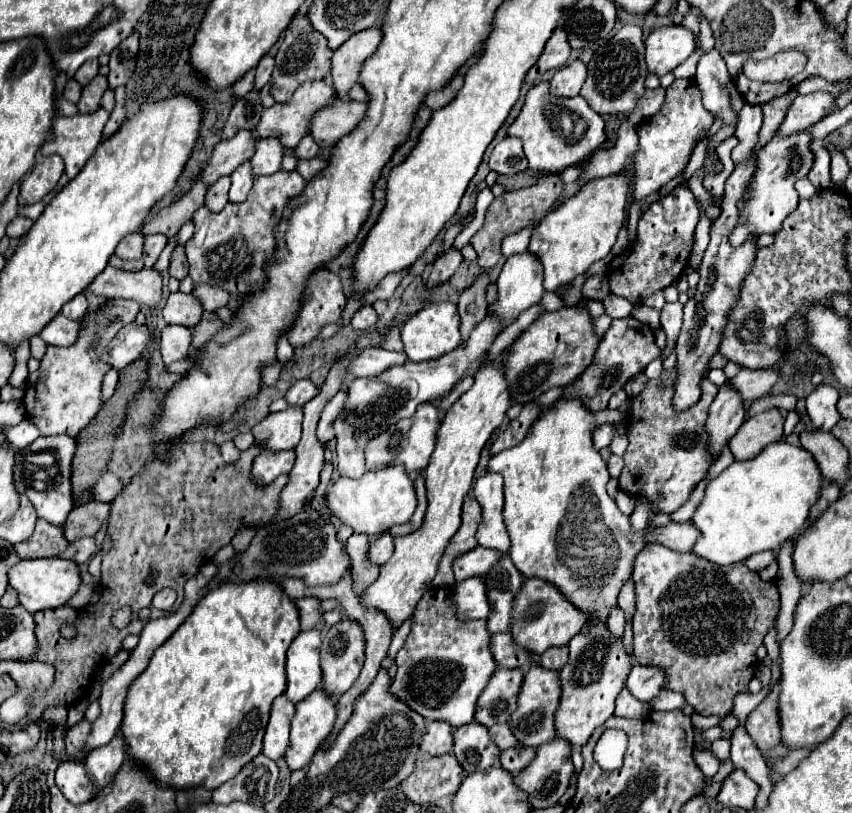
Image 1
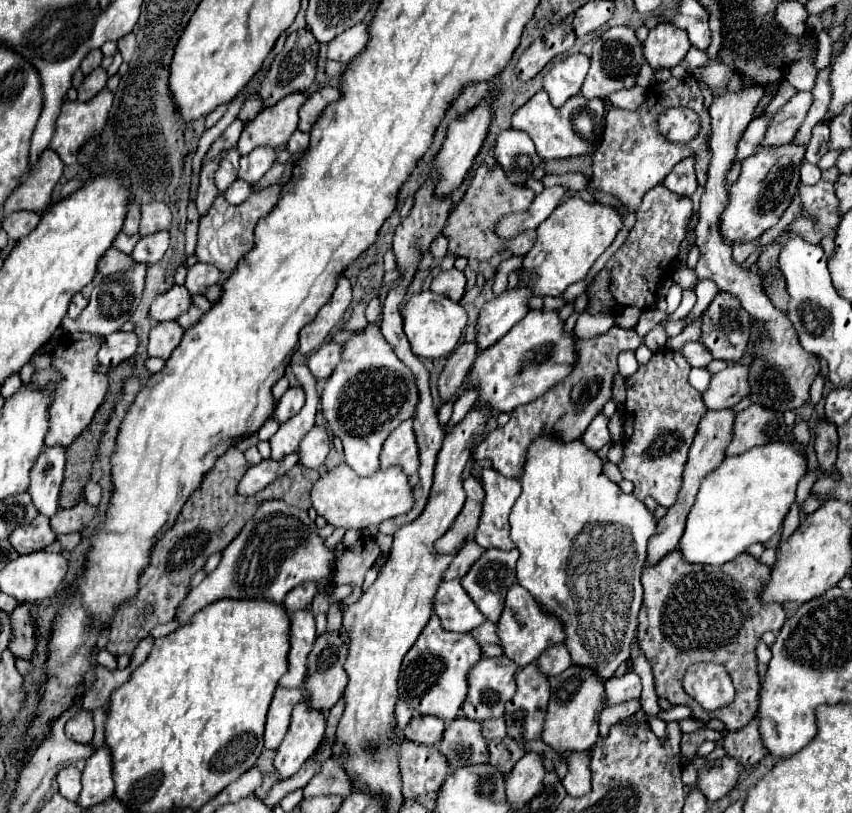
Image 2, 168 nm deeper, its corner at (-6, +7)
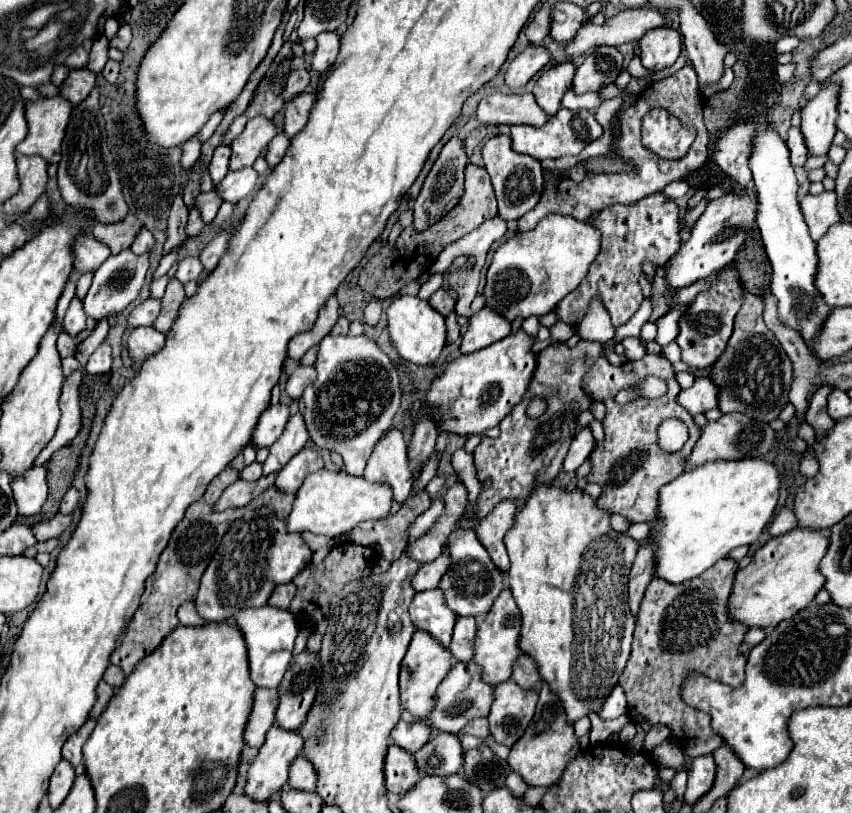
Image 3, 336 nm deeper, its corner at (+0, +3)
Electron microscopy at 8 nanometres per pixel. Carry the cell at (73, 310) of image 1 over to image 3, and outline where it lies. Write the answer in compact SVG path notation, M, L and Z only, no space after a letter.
M74 297L68 311L66 311L66 317L64 317L64 331L68 335L76 337L84 329L86 329L86 313L82 309L82 301L78 297Z

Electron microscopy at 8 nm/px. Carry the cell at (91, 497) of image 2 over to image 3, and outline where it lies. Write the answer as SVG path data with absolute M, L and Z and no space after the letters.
M70 487L70 489L66 491L66 495L62 497L58 511L64 513L64 515L68 515L68 513L72 513L76 507L78 507L78 491L76 491L74 487Z

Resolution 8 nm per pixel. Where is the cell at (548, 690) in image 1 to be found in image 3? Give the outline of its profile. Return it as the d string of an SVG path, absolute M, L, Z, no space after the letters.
M512 679L494 687L494 703L488 713L490 733L496 743L512 747L532 721L538 695L520 689Z

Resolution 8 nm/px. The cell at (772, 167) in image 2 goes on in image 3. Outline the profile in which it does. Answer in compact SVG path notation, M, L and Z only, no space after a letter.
M744 189L744 193L738 193L738 195L724 195L722 199L710 201L706 211L700 215L700 219L692 227L690 239L682 243L678 253L674 253L664 265L666 269L664 279L668 287L678 291L730 265L730 261L736 257L736 249L740 249L740 241L744 241L744 233L752 229L756 221L754 217L756 217L756 195L750 189Z

